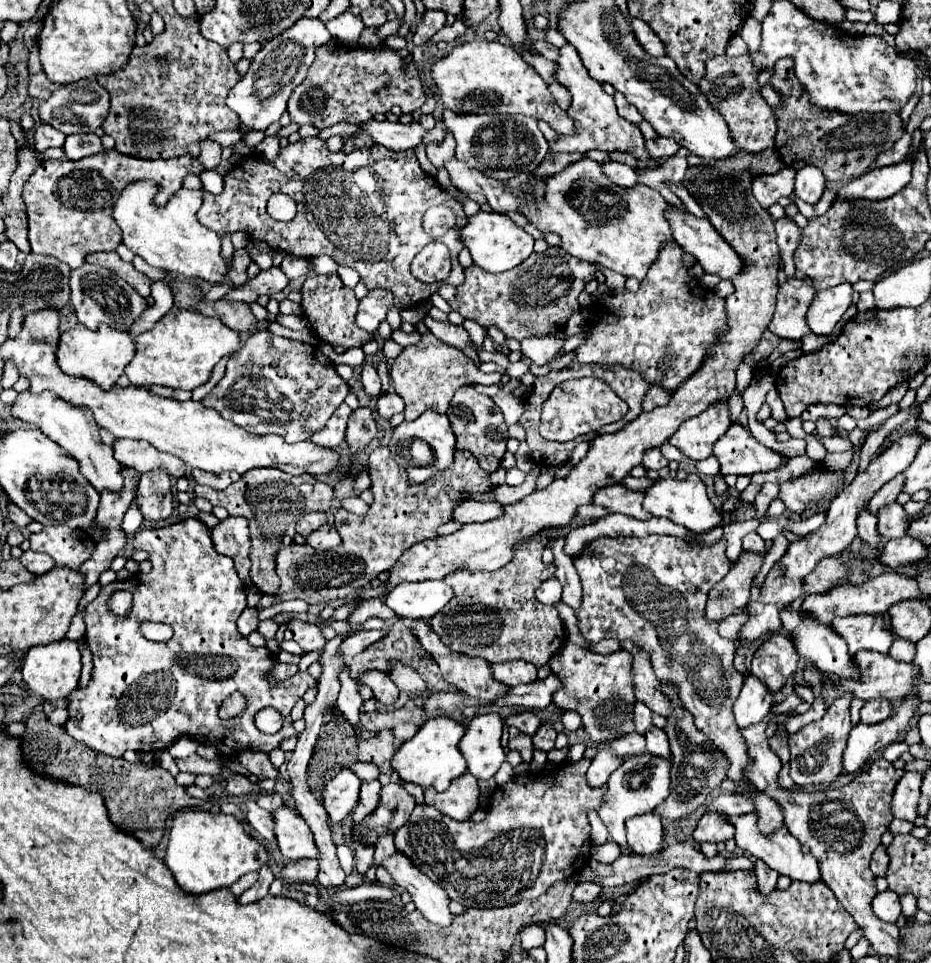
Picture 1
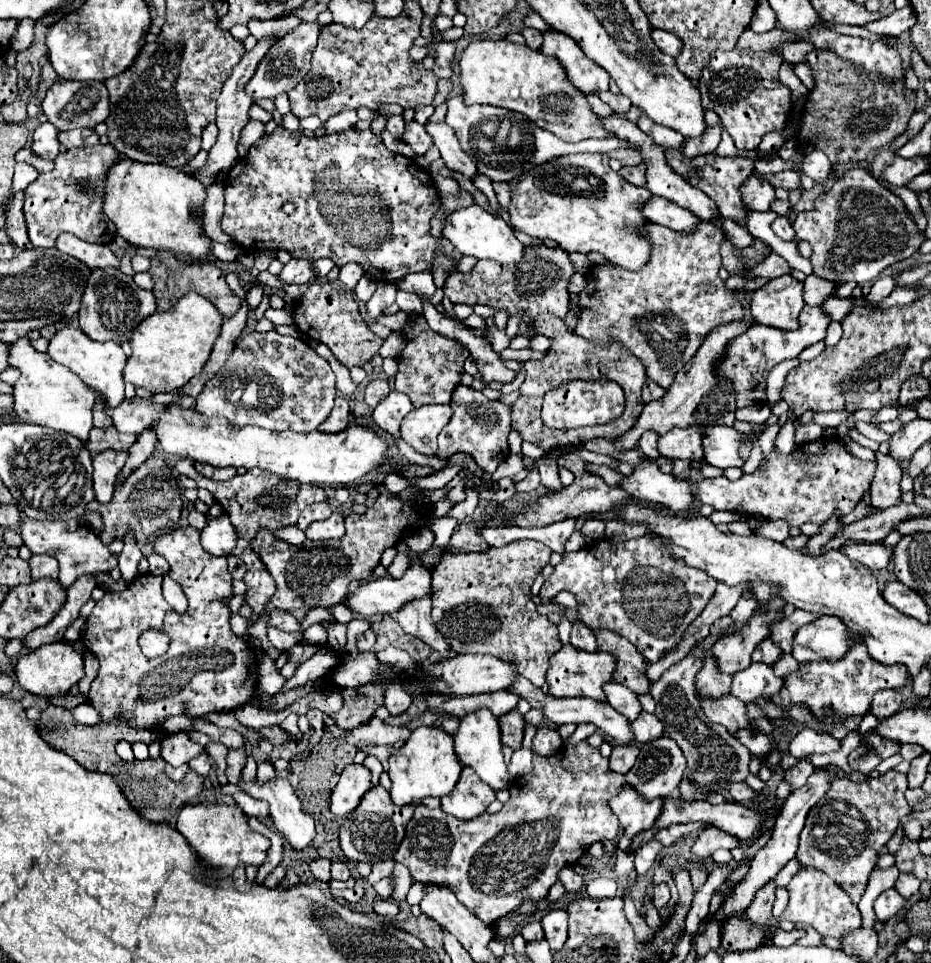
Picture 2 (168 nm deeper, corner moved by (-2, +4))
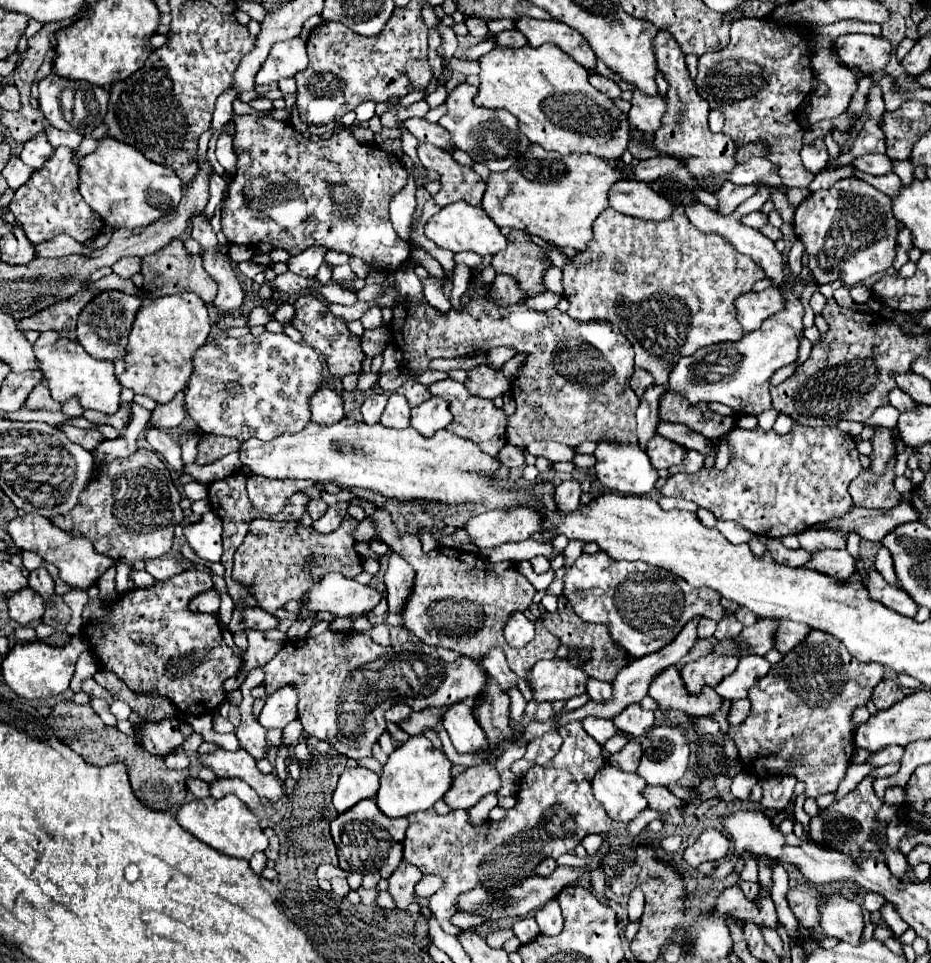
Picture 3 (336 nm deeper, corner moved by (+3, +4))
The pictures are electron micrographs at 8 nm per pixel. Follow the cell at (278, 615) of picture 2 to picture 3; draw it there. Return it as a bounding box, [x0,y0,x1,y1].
[230,607,278,631]

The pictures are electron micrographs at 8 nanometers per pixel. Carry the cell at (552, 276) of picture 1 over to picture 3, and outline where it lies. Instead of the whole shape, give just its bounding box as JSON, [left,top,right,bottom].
[492,229,546,295]

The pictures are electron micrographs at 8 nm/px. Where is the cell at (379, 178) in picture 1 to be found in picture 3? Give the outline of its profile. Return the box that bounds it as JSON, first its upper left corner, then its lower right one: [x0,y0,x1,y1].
[222,115,410,273]

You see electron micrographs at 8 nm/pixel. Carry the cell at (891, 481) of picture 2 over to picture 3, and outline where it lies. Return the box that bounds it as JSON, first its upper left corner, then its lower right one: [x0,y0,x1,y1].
[870,427,894,475]

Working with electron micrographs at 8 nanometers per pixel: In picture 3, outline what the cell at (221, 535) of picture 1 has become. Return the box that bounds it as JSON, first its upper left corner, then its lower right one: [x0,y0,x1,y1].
[184,511,222,561]

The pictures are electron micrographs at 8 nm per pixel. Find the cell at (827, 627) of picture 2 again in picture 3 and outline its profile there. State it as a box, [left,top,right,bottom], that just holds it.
[774,619,810,655]

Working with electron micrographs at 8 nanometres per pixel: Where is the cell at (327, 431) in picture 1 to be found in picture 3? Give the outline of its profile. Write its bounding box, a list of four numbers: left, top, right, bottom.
[310,387,344,425]

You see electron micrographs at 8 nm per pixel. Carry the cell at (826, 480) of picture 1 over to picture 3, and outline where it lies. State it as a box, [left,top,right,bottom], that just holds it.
[660,425,862,539]

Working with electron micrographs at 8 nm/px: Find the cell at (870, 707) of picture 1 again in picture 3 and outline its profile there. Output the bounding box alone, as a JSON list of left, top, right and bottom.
[872,681,904,709]

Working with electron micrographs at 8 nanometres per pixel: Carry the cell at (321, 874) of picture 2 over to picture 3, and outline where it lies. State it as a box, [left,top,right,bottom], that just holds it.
[316,865,346,879]

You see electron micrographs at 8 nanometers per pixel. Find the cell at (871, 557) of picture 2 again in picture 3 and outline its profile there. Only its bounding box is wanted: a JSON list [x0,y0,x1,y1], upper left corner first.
[804,549,856,579]

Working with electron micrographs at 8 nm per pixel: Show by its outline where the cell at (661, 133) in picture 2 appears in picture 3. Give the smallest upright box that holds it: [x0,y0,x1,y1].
[628,91,666,133]

